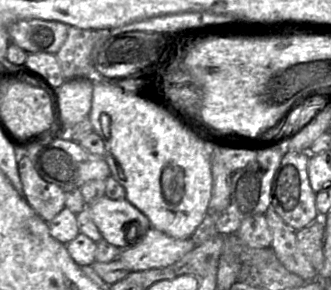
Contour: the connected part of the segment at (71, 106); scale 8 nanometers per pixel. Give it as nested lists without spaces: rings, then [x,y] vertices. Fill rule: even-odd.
[[[93,76],[91,78],[73,78],[58,88],[60,112],[63,119],[63,136],[67,137],[68,127],[88,117],[93,92]]]

